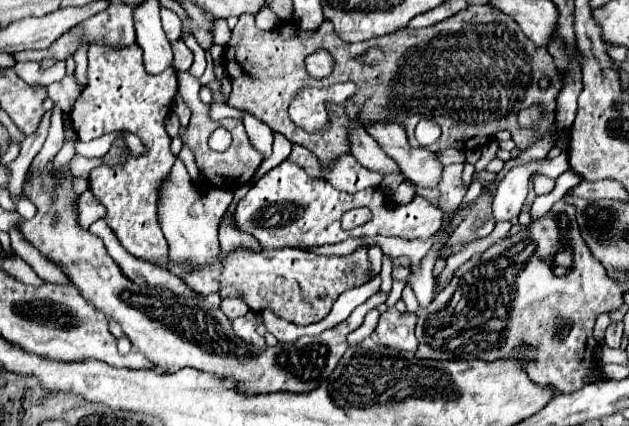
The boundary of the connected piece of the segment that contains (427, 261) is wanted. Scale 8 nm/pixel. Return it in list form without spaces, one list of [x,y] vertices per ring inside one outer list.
[[[438,243],[432,247],[432,251],[422,259],[422,265],[420,265],[420,271],[418,273],[412,273],[412,277],[408,279],[408,283],[412,285],[414,293],[416,293],[416,299],[420,303],[420,309],[428,307],[430,301],[434,299],[434,275],[432,275],[432,267],[436,263],[436,255],[438,255],[438,249],[442,247],[444,243]]]

